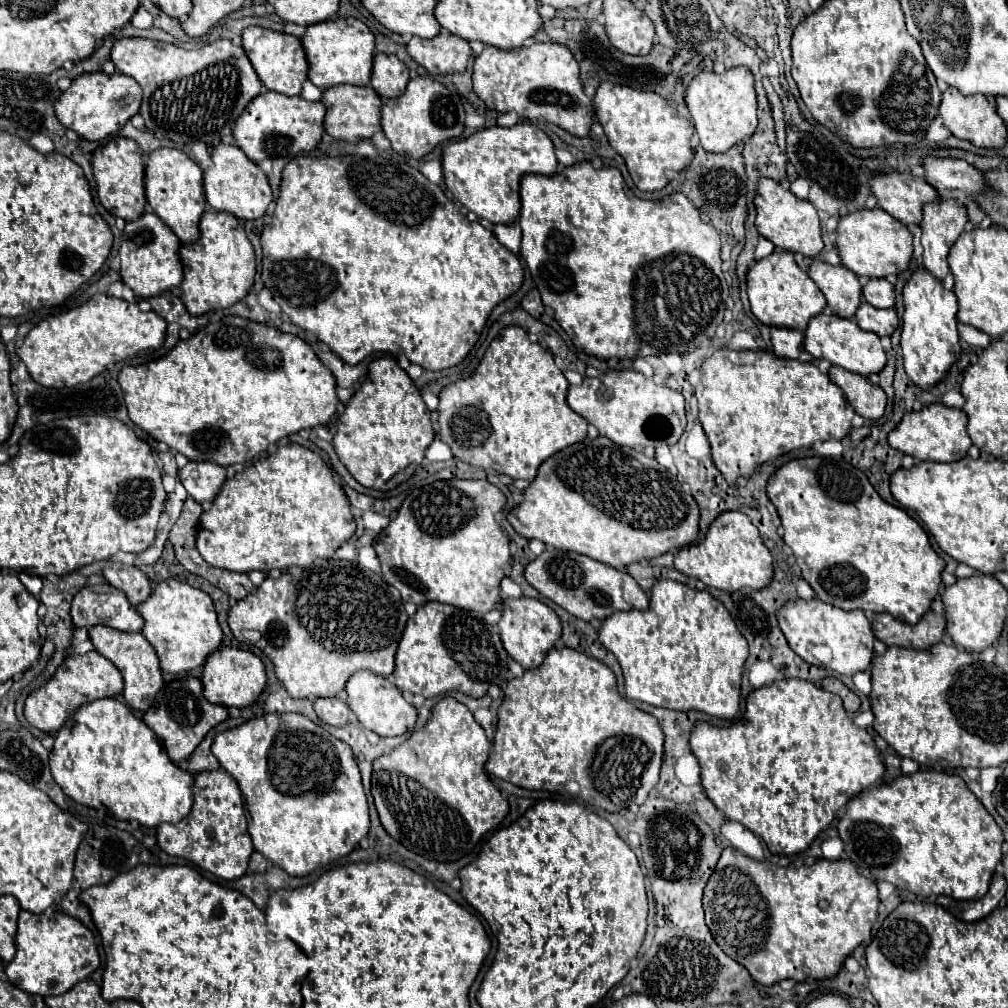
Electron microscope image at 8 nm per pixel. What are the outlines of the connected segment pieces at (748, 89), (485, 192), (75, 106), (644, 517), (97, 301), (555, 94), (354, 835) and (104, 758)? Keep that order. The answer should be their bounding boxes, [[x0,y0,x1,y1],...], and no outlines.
[[685,67,757,153],[441,123,557,225],[55,71,141,141],[507,435,699,569],[17,295,163,387],[473,43,593,137],[211,713,369,877],[49,699,193,827]]

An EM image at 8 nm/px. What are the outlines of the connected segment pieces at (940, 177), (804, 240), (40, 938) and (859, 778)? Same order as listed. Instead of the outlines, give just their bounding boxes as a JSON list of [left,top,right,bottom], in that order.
[[921,157,987,193],[755,179,823,257],[5,909,101,997],[689,679,885,855]]

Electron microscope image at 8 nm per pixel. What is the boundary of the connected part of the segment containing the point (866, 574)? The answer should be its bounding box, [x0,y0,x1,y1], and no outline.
[767,457,945,623]

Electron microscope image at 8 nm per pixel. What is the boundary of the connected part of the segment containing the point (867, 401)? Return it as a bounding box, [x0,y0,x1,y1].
[829,365,887,419]

